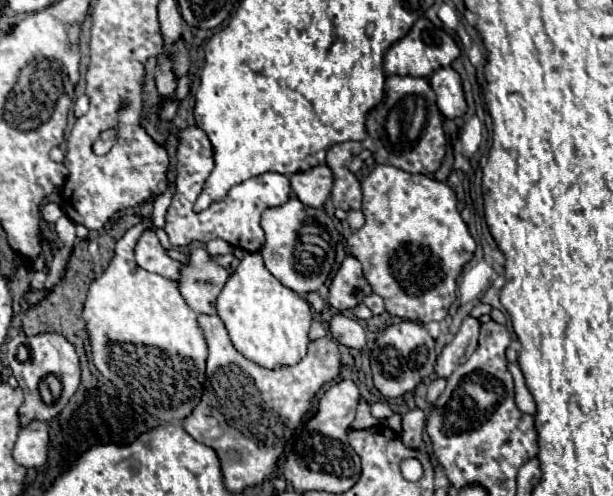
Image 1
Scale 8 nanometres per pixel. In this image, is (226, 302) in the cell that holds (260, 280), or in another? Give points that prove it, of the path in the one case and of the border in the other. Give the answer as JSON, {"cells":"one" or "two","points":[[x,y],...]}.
{"cells":"one","points":[[248,298]]}

